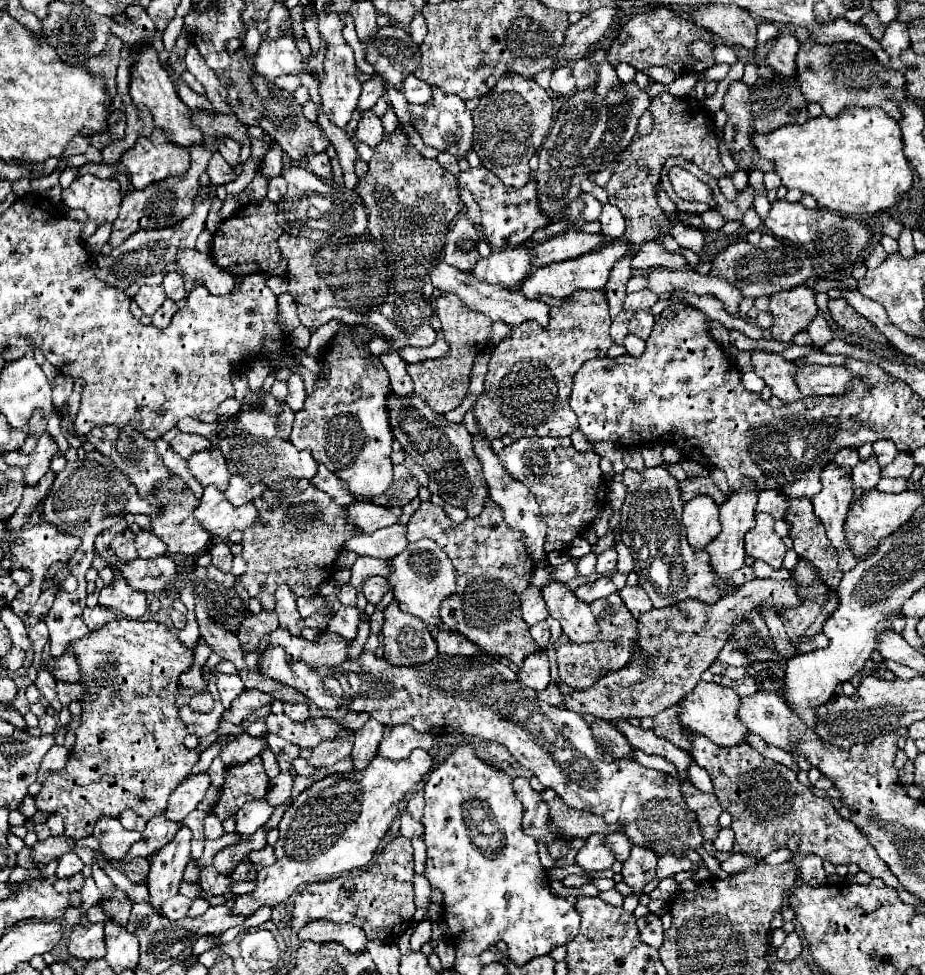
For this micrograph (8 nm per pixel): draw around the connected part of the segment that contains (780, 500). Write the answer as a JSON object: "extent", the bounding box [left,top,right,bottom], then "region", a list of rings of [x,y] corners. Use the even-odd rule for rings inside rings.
{"extent":[755,491,789,519],"region":[[[759,491],[759,501],[755,513],[769,513],[775,519],[785,519],[789,513],[789,501],[779,491]]]}

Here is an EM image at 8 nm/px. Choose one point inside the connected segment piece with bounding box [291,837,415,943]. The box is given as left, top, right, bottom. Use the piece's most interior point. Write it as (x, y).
(379, 898)

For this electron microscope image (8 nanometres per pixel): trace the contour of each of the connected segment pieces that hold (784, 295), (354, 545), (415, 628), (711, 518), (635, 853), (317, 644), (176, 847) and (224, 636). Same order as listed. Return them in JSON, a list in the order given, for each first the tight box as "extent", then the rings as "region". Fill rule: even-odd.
[{"extent":[769,285,819,341],"region":[[[807,285],[779,291],[771,297],[769,311],[773,315],[771,333],[775,341],[793,341],[793,337],[807,329],[813,317],[819,313],[815,305],[815,293]]]},{"extent":[345,525,407,559],"region":[[[391,525],[385,529],[377,529],[371,535],[355,535],[345,541],[345,551],[353,551],[357,555],[369,555],[379,559],[391,559],[399,555],[407,547],[405,525]]]},{"extent":[385,599,437,667],"region":[[[393,599],[385,607],[385,659],[395,667],[419,667],[437,655],[435,639],[427,625],[409,615],[401,613],[397,601]]]},{"extent":[683,495,721,549],"region":[[[697,495],[689,503],[685,503],[683,525],[687,529],[687,539],[691,547],[705,549],[707,543],[711,543],[719,535],[721,523],[717,517],[717,503],[705,495]]]},{"extent":[623,847,657,913],"region":[[[633,847],[629,859],[623,863],[623,881],[631,887],[634,894],[626,896],[623,902],[623,909],[633,913],[633,909],[639,905],[639,898],[643,887],[655,879],[655,867],[657,867],[657,855],[649,851],[647,847]]]},{"extent":[269,629,347,667],"region":[[[277,629],[269,633],[269,647],[283,647],[289,663],[305,661],[305,665],[317,667],[337,667],[347,659],[347,641],[337,633],[323,631],[317,641],[307,641],[303,637],[295,637],[285,629]]]},{"extent":[147,827,193,909],"region":[[[181,827],[179,833],[171,843],[167,843],[151,863],[147,887],[153,901],[153,907],[161,909],[161,903],[173,897],[179,891],[179,883],[183,881],[183,869],[187,861],[191,859],[189,847],[191,847],[193,833],[189,827]]]},{"extent":[195,599,249,671],"region":[[[197,599],[195,603],[195,615],[197,615],[197,623],[199,623],[199,631],[203,641],[223,659],[223,661],[231,661],[237,671],[245,671],[249,669],[245,659],[243,659],[243,651],[241,651],[241,643],[237,639],[237,635],[227,633],[219,623],[215,623],[207,611],[207,605],[203,599]]]}]

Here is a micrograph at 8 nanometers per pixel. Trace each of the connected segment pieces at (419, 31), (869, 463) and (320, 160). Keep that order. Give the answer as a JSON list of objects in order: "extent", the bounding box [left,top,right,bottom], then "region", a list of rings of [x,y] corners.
[{"extent":[409,15,427,45],"region":[[[413,15],[413,19],[411,19],[411,25],[409,25],[409,35],[413,37],[413,41],[415,41],[417,45],[421,45],[421,41],[423,41],[425,33],[427,33],[425,17],[423,17],[423,15]]]},{"extent":[851,455,881,501],"region":[[[871,455],[867,461],[861,461],[861,463],[853,469],[853,473],[851,473],[851,479],[853,479],[853,485],[855,485],[853,501],[859,499],[861,493],[875,489],[877,481],[879,481],[879,477],[881,477],[879,473],[881,473],[881,469],[879,469],[879,465],[877,465],[877,457],[875,457],[875,455]]]},{"extent":[305,151,331,181],"region":[[[309,151],[309,155],[305,159],[307,159],[307,163],[309,163],[309,167],[313,169],[315,175],[319,175],[325,181],[331,181],[331,163],[329,163],[329,157],[327,157],[325,151],[321,151],[321,153]]]}]

